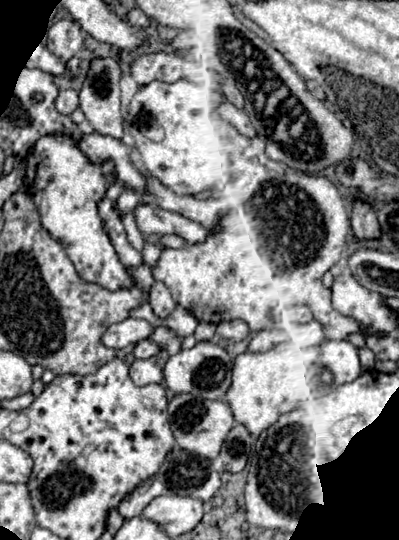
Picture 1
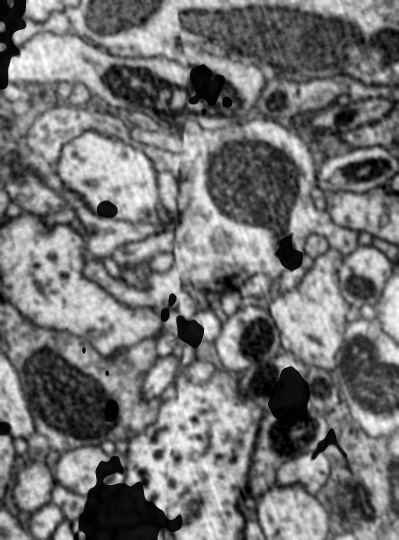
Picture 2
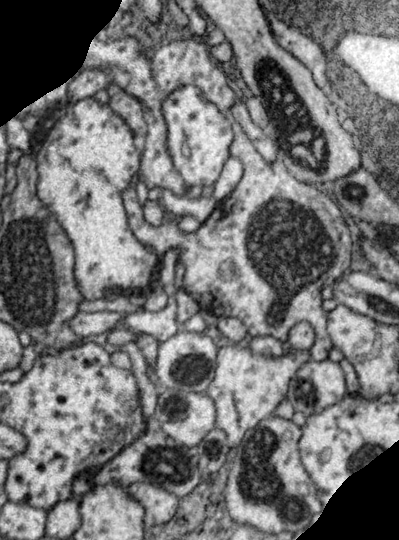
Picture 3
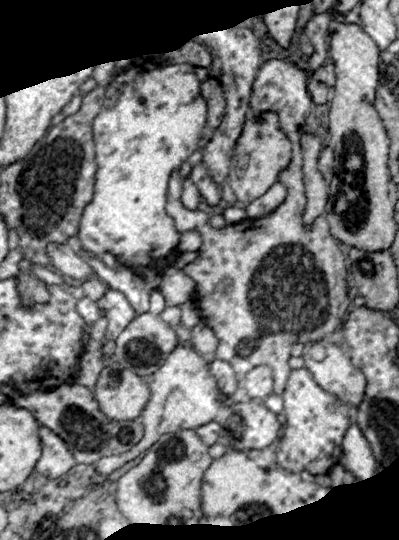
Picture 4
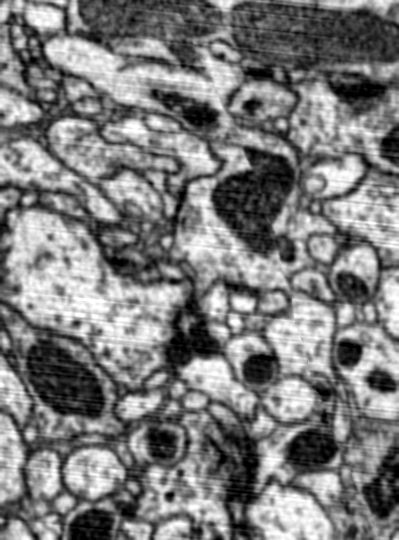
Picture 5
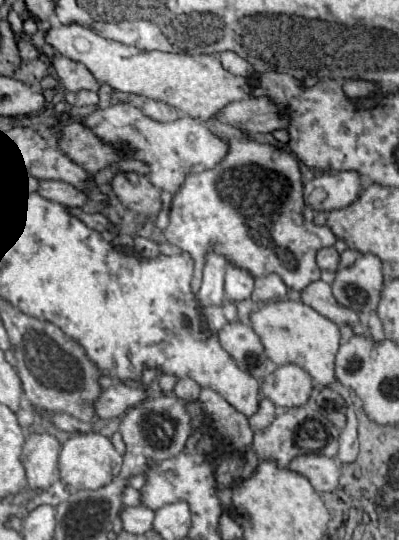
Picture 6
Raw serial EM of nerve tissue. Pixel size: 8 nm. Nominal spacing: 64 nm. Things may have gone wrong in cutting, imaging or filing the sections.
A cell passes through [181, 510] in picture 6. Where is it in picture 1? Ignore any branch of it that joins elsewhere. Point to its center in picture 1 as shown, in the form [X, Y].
[3, 462]

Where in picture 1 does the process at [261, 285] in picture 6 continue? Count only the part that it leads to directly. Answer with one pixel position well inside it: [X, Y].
[235, 331]

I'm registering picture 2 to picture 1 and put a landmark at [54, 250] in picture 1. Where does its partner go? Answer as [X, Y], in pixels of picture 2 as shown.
[61, 336]

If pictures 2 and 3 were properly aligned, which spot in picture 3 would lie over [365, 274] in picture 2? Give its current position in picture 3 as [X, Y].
[319, 386]

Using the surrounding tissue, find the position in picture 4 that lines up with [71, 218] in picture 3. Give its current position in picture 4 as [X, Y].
[111, 163]

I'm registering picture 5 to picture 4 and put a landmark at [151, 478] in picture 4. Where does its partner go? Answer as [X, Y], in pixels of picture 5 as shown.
[367, 384]

